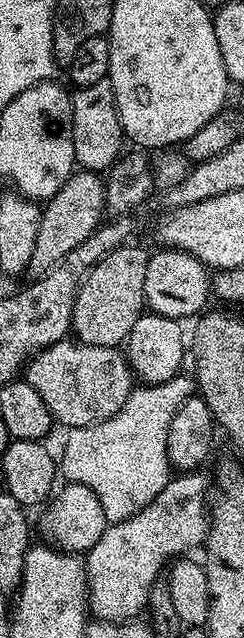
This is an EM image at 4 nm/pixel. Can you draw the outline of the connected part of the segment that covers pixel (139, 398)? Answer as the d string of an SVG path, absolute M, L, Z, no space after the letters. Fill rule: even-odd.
M182 373L164 378L156 387L132 390L125 405L113 417L88 427L66 432L67 444L61 455L61 471L72 483L93 489L105 511L108 524L120 523L145 509L173 478L169 461L169 425L177 409L196 394L197 387Z

